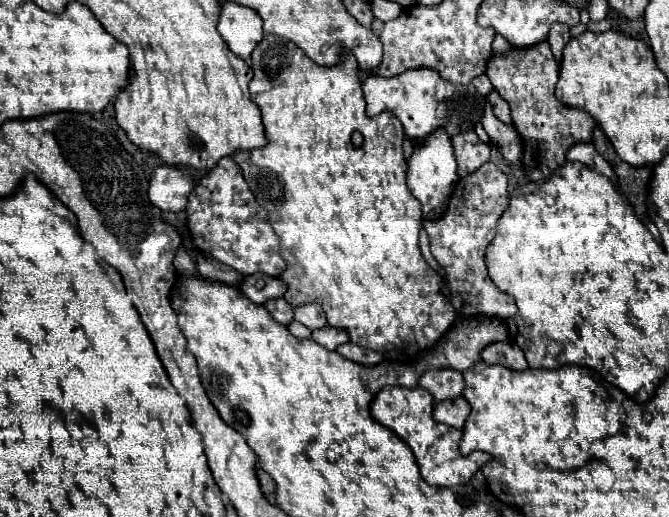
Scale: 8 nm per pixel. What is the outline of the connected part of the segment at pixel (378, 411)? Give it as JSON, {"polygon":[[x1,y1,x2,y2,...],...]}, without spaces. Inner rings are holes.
{"polygon":[[387,386,387,388,383,388,371,402,371,414,379,424,391,428,403,442,409,444,409,448,413,450,413,454,417,458,417,466,419,466,423,480,431,486,465,484,473,478,473,474,483,464,487,464,491,460,491,456,487,456,487,452,471,452,469,456,463,456,459,452,461,430,433,420,433,398,421,386,415,386,415,388]]}

